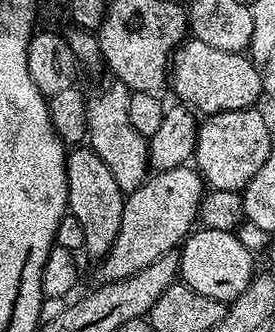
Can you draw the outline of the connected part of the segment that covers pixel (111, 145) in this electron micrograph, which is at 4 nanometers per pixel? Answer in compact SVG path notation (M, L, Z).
M112 82L109 88L88 96L88 139L92 151L106 162L114 182L125 194L138 190L150 175L148 162L148 137L138 134L130 123L130 114L126 114L126 102L129 90L125 84Z

